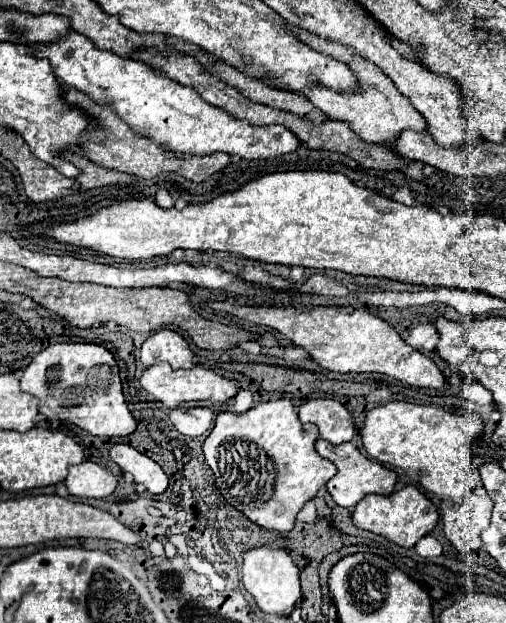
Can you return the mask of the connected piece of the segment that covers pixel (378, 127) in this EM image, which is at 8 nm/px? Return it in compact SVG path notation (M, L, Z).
M290 26L294 34L298 34L298 38L306 44L310 44L314 50L318 52L324 52L336 60L344 60L352 70L354 74L358 76L358 82L360 82L360 90L358 92L334 92L334 90L328 90L328 88L306 88L304 90L304 96L310 98L310 102L320 108L330 120L340 120L340 122L346 122L350 126L350 130L366 140L366 142L372 142L372 144L380 144L380 146L386 146L392 150L394 146L394 140L398 140L398 136L404 132L404 130L414 130L414 132L428 132L426 128L426 120L420 112L416 112L416 108L410 106L410 102L394 88L392 80L388 80L388 76L384 76L374 64L370 64L368 60L362 60L358 56L354 56L354 52L350 52L348 46L342 46L338 42L330 42L330 40L322 40L302 28L296 28L296 26Z

